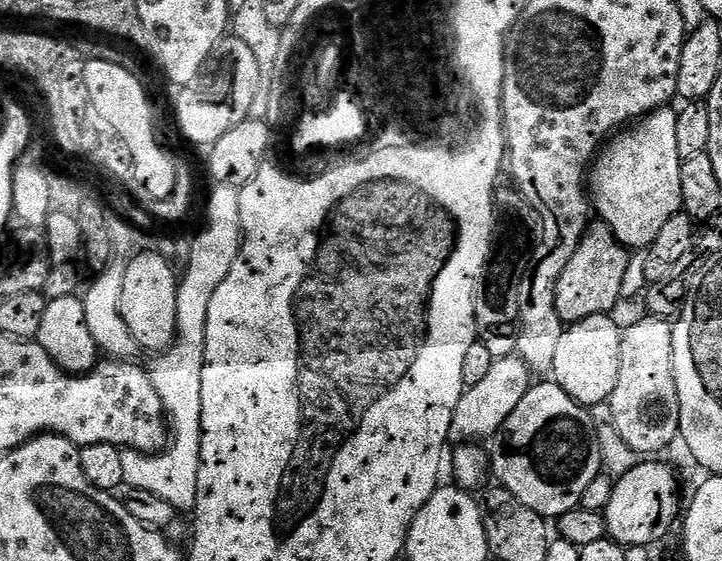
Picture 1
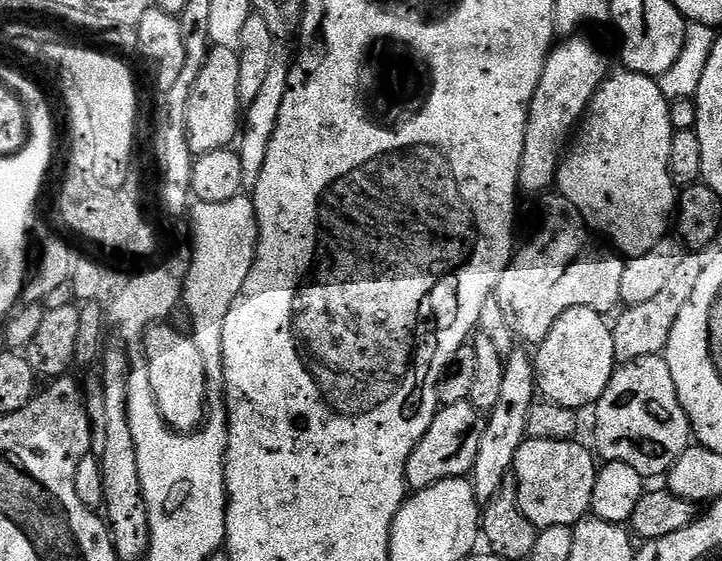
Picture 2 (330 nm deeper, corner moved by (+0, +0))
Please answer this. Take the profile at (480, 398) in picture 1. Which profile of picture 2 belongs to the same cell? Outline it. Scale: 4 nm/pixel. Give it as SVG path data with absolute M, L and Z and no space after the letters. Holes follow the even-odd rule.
M468 400L443 405L437 411L434 422L430 422L430 430L426 430L426 434L410 454L404 471L409 489L421 492L443 480L467 477L478 458L478 446L482 442L484 430L482 414Z

